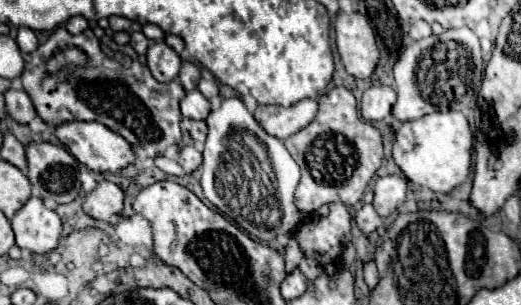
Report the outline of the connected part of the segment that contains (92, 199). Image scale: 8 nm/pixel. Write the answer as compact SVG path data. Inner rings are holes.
M101 180L97 188L85 198L83 210L91 218L107 222L113 214L119 214L123 210L123 190L113 182Z

